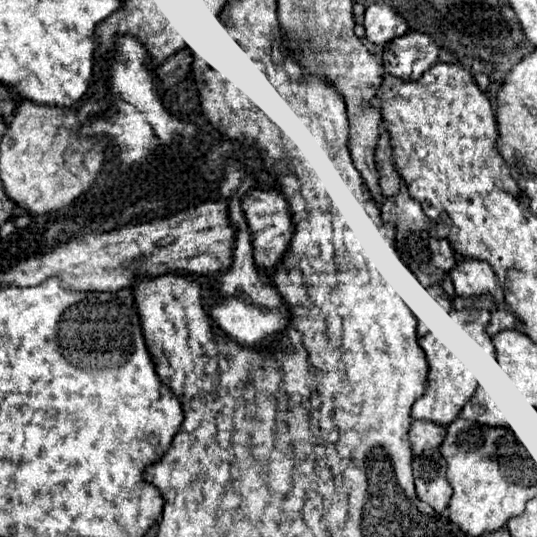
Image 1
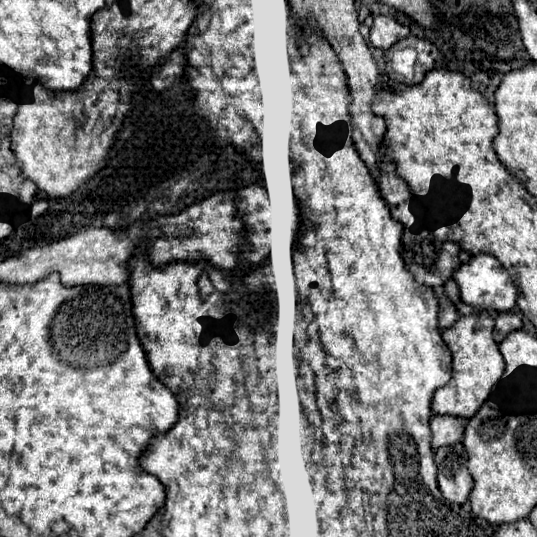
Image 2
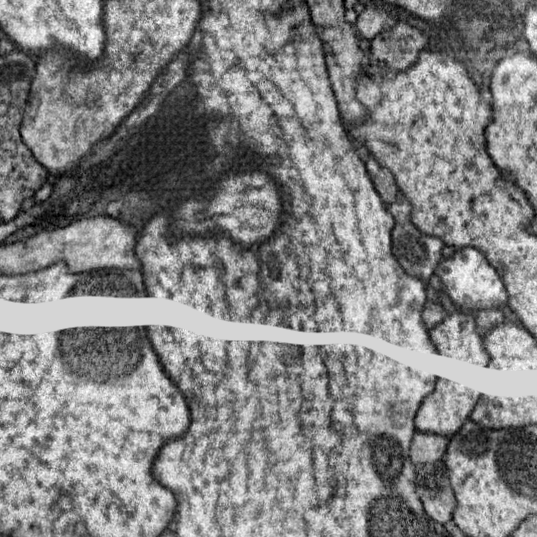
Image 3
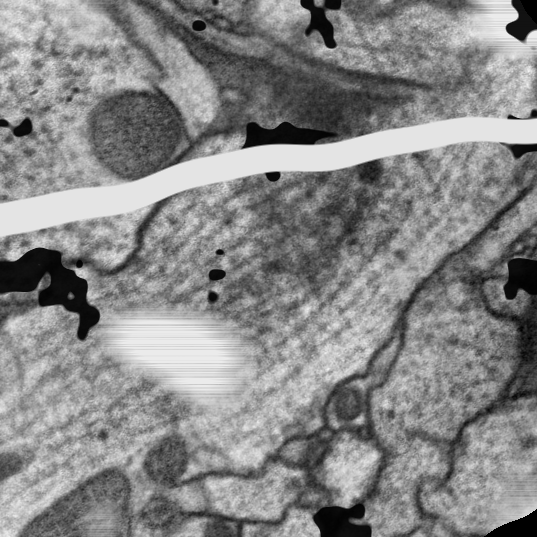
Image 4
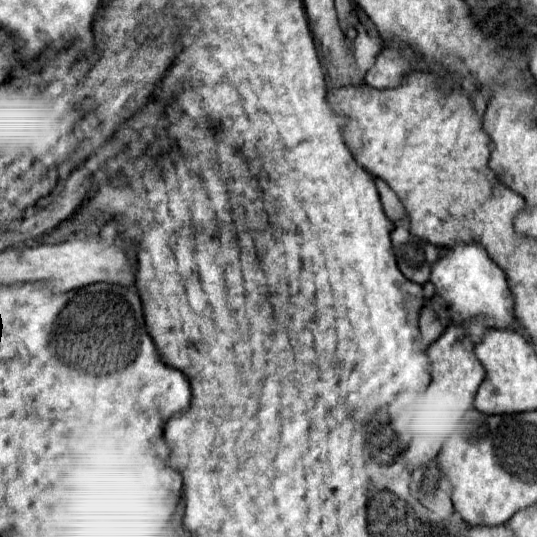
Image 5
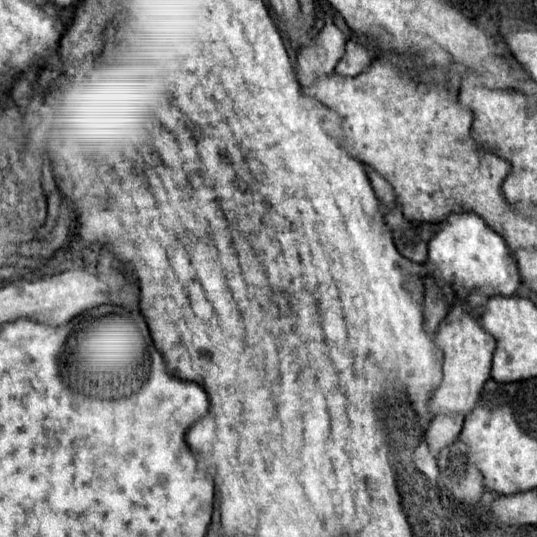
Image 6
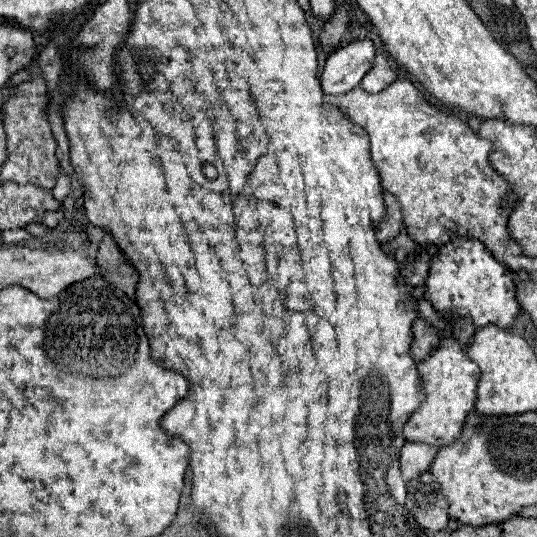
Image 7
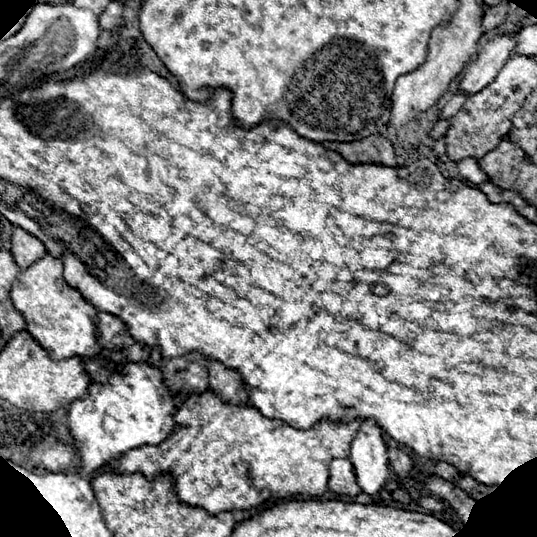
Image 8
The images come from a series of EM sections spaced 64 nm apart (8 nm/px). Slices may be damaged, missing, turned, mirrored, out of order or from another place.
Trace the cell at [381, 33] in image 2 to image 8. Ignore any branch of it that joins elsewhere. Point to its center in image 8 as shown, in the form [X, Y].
[367, 455]

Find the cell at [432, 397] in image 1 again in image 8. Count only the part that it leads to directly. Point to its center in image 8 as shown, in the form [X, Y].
[63, 323]

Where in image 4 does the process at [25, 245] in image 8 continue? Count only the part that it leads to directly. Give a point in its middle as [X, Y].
[189, 497]

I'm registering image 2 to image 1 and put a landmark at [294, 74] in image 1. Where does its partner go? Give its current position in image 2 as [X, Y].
[301, 78]

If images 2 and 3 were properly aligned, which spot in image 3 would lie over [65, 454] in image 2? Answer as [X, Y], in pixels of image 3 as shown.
[83, 456]

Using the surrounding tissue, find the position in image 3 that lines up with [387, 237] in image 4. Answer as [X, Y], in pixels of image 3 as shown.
[282, 129]

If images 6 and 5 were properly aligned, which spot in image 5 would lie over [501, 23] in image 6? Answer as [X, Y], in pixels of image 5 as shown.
[533, 58]

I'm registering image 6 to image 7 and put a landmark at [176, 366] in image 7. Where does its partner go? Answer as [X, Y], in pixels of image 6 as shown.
[191, 378]

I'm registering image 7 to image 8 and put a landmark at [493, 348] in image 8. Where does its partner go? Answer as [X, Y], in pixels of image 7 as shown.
[181, 47]

